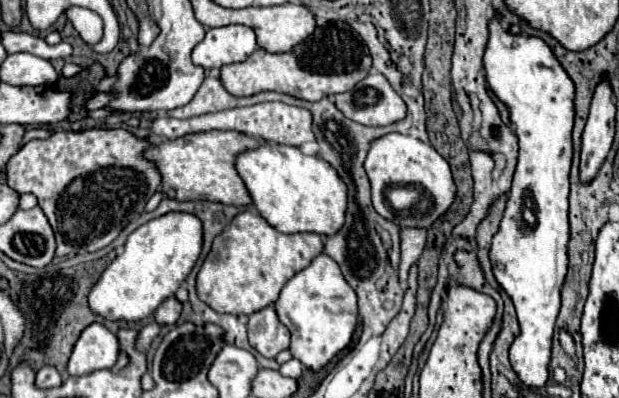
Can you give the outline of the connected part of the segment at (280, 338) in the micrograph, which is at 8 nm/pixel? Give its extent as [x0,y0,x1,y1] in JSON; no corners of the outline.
[249,306,289,358]

